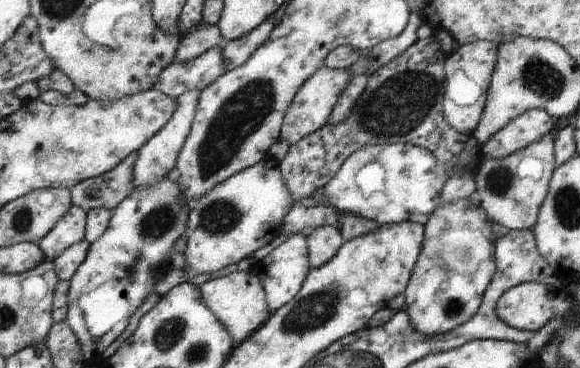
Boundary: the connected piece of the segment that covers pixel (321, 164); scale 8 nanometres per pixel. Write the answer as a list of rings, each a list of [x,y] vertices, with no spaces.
[[[434,36],[415,41],[391,62],[370,73],[363,94],[359,95],[355,106],[343,122],[326,124],[312,135],[291,145],[285,158],[279,162],[279,169],[283,184],[293,201],[293,205],[300,204],[299,202],[304,198],[311,197],[315,191],[321,190],[337,174],[347,157],[367,145],[412,144],[420,146],[427,149],[434,156],[434,159],[444,166],[449,177],[456,172],[473,171],[476,173],[483,159],[482,147],[478,145],[473,135],[461,134],[452,129],[442,113],[442,102],[445,97],[444,64],[446,57],[447,54],[441,52],[439,43]]]

